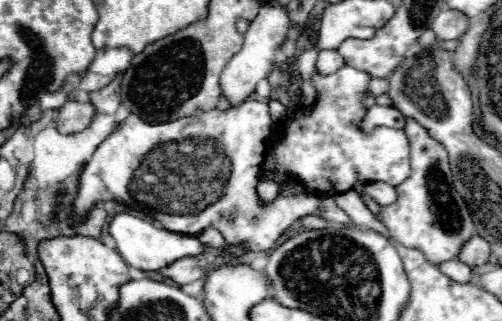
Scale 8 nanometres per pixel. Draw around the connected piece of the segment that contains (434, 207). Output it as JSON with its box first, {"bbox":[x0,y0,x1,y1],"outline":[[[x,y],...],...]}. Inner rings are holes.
{"bbox":[377,120,475,264],"outline":[[[407,120],[405,134],[411,142],[411,176],[397,186],[397,204],[381,208],[377,220],[389,230],[389,236],[407,246],[417,248],[433,264],[457,258],[461,246],[475,234],[467,204],[453,188],[453,174],[445,148],[429,136],[415,120]]]}

